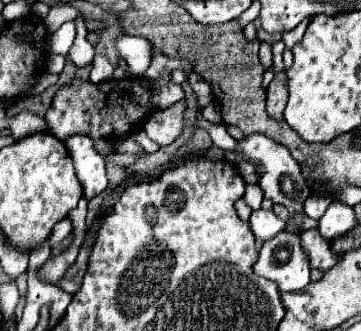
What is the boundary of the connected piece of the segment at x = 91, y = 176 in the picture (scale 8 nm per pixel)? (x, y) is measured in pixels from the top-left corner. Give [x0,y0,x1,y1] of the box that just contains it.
[64,135,108,199]

